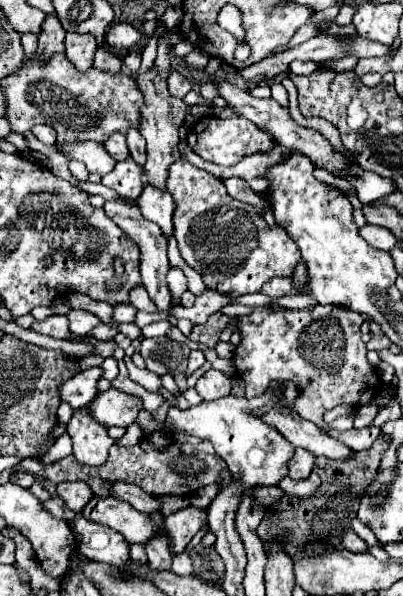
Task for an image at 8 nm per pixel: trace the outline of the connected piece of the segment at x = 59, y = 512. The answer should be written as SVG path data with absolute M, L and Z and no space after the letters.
M53 496L49 502L45 502L45 510L51 512L55 518L63 518L67 522L73 522L73 516L75 516L73 512L67 510L67 506L63 504L63 500L57 498L57 496Z

